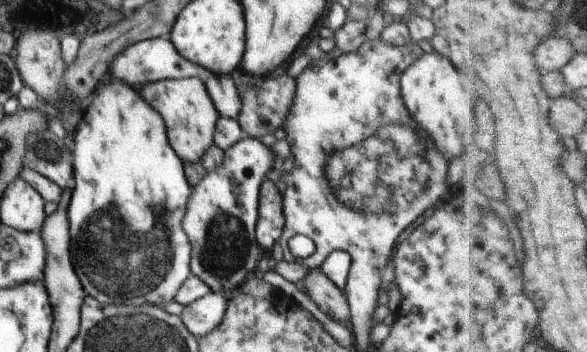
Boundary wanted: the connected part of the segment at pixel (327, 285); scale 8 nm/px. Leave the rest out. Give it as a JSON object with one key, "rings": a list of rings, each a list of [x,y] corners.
{"rings":[[[312,269],[306,273],[304,285],[308,297],[332,320],[340,325],[350,327],[350,305],[346,301],[343,290],[336,287],[319,269]]]}

